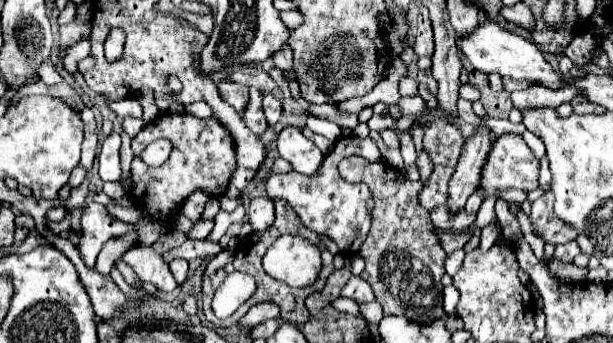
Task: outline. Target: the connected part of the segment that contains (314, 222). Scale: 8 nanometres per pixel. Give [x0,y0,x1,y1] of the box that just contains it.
[267,135,381,255]

